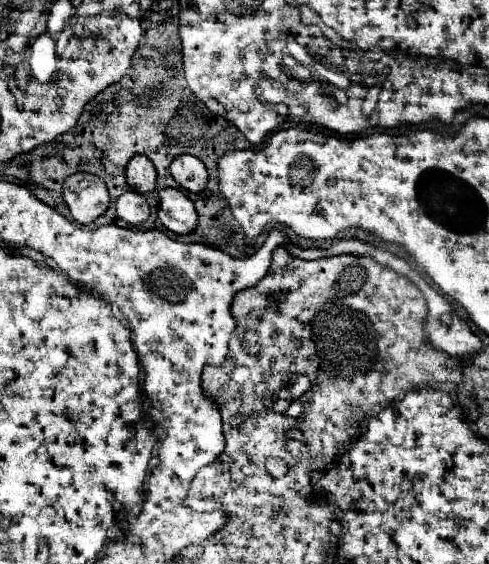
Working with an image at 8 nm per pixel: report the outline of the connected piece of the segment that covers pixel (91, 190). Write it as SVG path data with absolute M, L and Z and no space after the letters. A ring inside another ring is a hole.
M86 172L68 176L64 182L64 200L80 224L90 224L110 206L110 194L102 178Z

